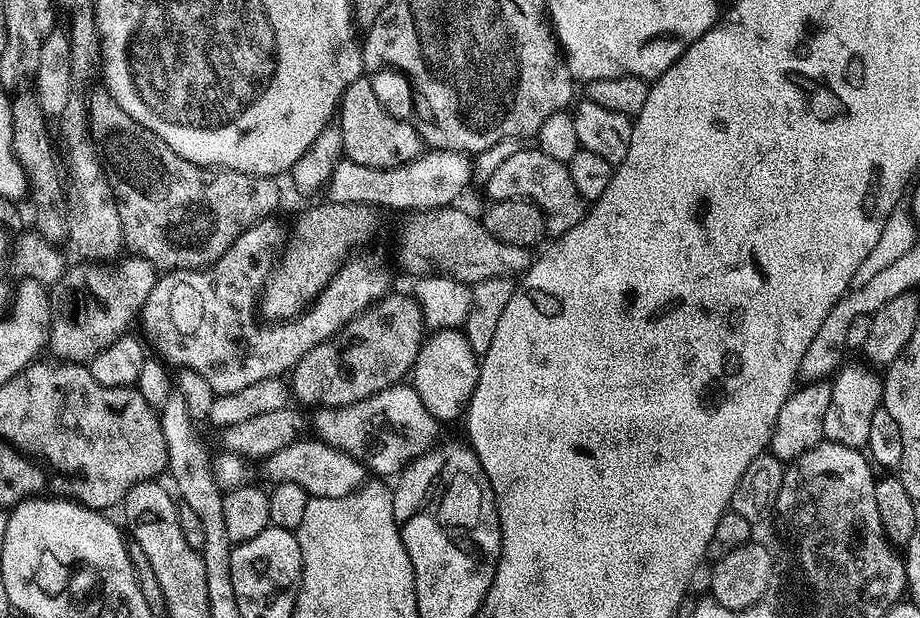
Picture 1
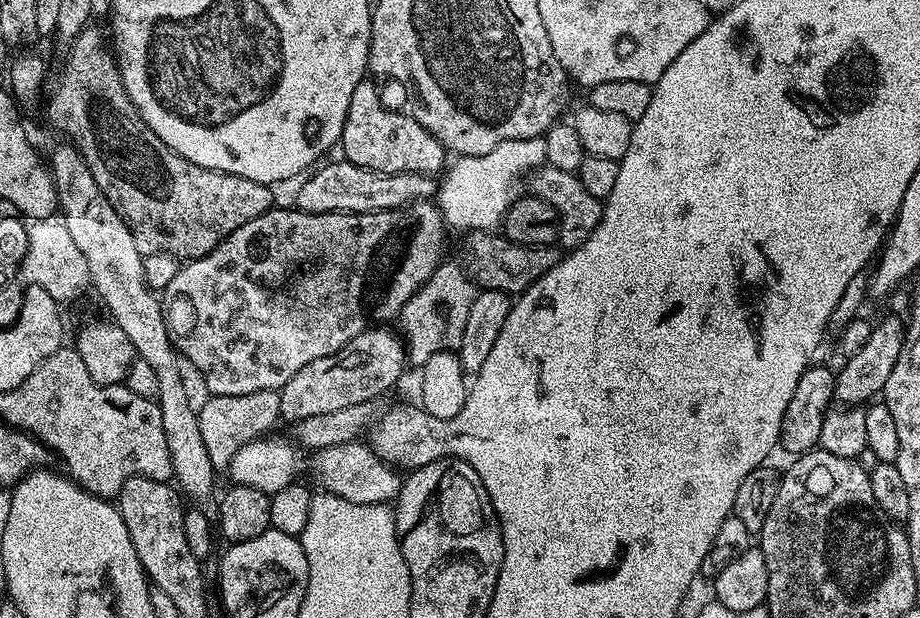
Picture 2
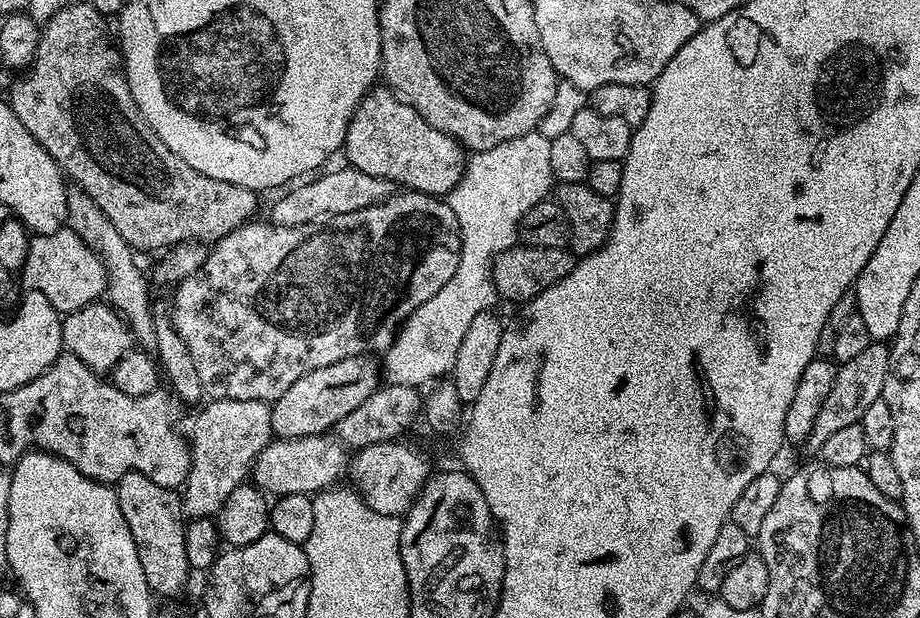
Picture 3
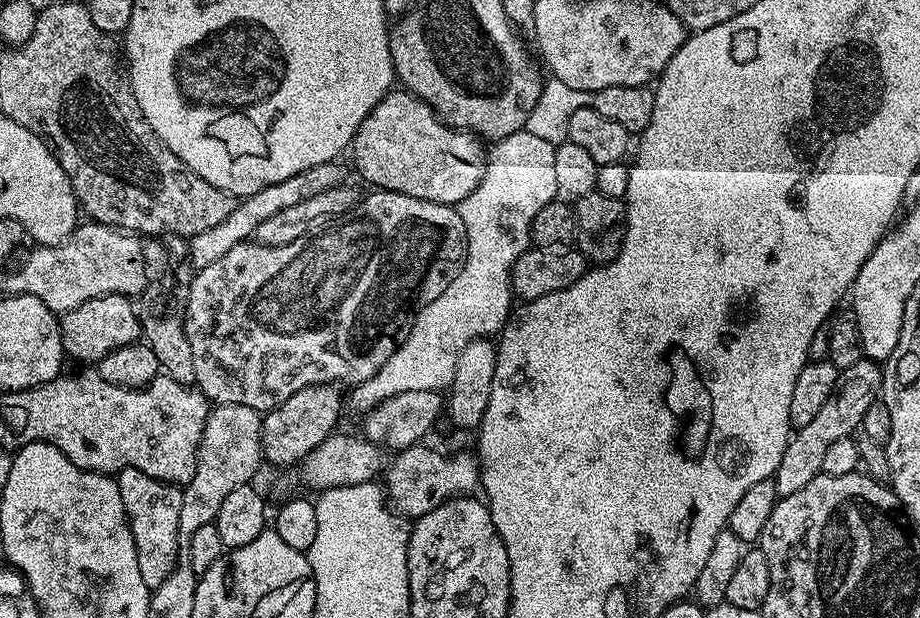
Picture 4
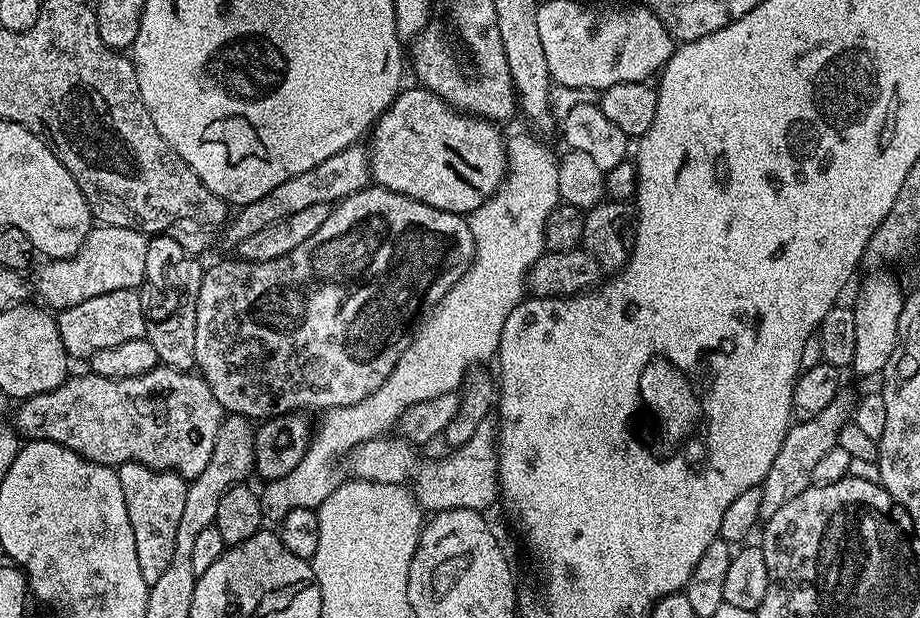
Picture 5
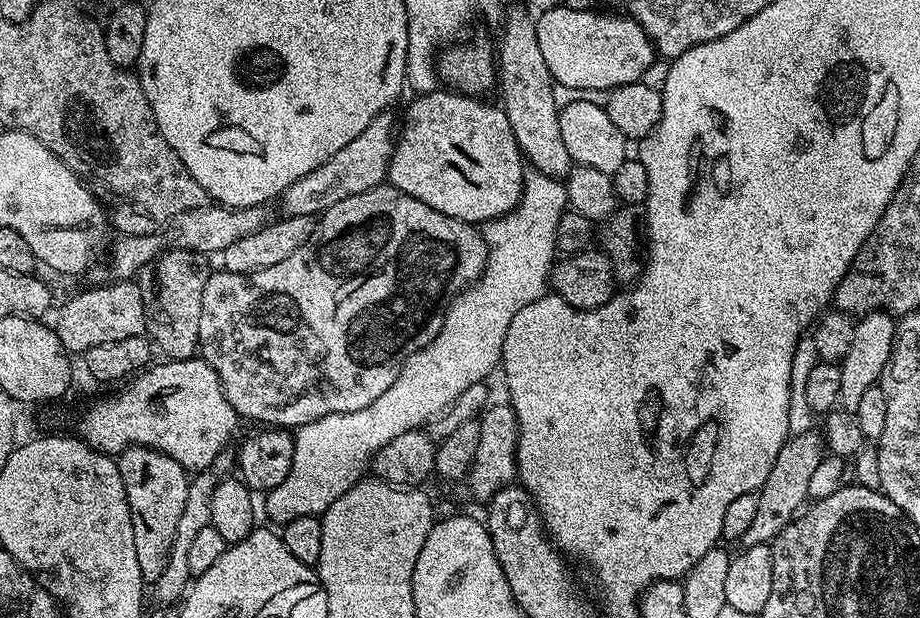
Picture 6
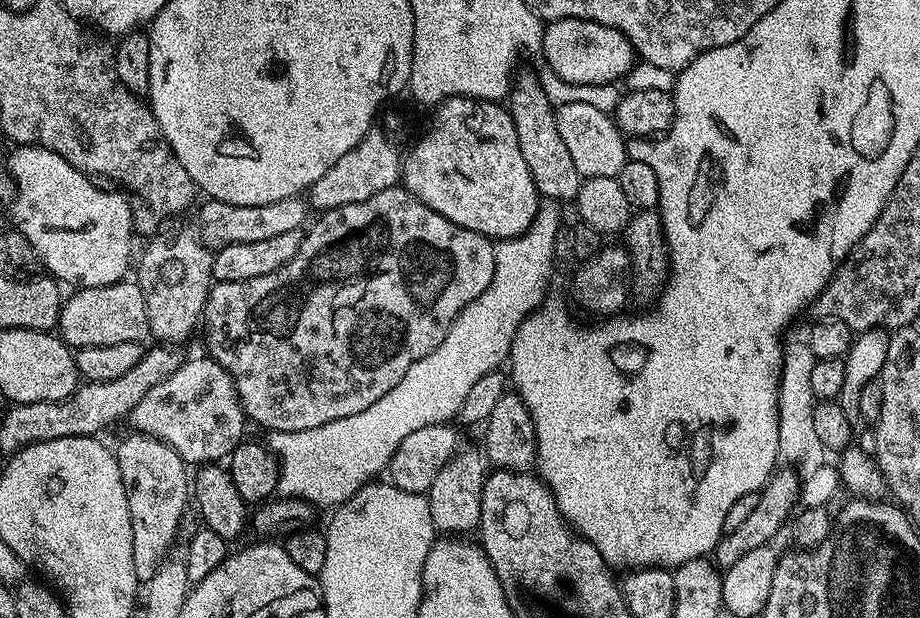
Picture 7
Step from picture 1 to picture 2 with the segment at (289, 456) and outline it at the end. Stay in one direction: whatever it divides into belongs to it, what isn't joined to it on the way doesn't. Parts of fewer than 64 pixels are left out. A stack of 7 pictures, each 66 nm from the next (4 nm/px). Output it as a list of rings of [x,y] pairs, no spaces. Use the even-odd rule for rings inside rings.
[[[355,442],[330,446],[317,451],[314,458],[316,461],[312,464],[313,481],[311,480],[311,483],[317,489],[329,492],[331,496],[341,496],[346,498],[346,502],[354,502],[355,504],[388,504],[395,501],[400,494],[401,473],[393,465],[388,464],[382,458],[378,458],[378,454],[374,454],[374,450],[369,448],[367,443]]]

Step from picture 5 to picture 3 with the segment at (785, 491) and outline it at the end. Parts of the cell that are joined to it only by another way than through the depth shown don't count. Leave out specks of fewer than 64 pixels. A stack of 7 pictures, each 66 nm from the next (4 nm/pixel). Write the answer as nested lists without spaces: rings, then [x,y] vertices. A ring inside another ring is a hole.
[[[873,342],[866,346],[866,350],[862,350],[862,354],[837,367],[834,386],[830,386],[830,395],[826,402],[822,402],[822,410],[818,410],[818,422],[814,430],[810,430],[806,441],[806,448],[809,448],[812,454],[819,453],[822,442],[826,442],[835,431],[842,430],[842,426],[858,424],[862,414],[866,414],[866,409],[883,397],[889,355],[890,348],[887,343]]]

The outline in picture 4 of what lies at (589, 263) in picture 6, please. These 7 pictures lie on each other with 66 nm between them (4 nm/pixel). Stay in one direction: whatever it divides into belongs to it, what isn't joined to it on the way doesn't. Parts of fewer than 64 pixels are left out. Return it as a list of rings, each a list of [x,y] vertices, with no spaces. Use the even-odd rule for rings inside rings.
[[[594,191],[585,196],[575,197],[576,209],[576,243],[571,248],[529,247],[522,253],[518,262],[512,267],[512,294],[521,301],[537,300],[546,294],[554,294],[558,290],[566,290],[566,286],[574,286],[578,278],[582,278],[593,265],[609,264],[620,252],[624,241],[624,227],[626,226],[626,210],[623,200],[606,198],[606,194]],[[580,252],[581,253],[580,253]],[[584,256],[588,260],[584,261]]]

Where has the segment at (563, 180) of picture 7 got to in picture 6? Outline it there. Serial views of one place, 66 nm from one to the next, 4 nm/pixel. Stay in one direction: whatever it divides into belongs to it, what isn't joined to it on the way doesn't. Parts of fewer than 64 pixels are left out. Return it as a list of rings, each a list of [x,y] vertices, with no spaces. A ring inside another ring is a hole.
[[[527,7],[512,8],[503,13],[504,34],[498,44],[498,93],[499,103],[506,118],[510,118],[510,130],[518,142],[521,155],[535,171],[563,181],[574,165],[562,142],[562,130],[558,127],[561,105],[556,99],[557,85],[550,74],[550,66],[542,59],[538,47],[536,20]]]

